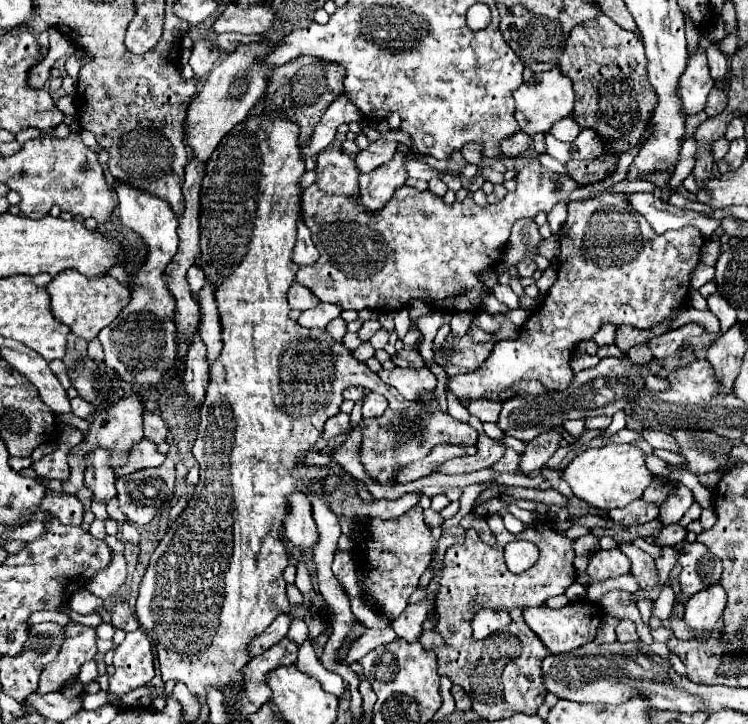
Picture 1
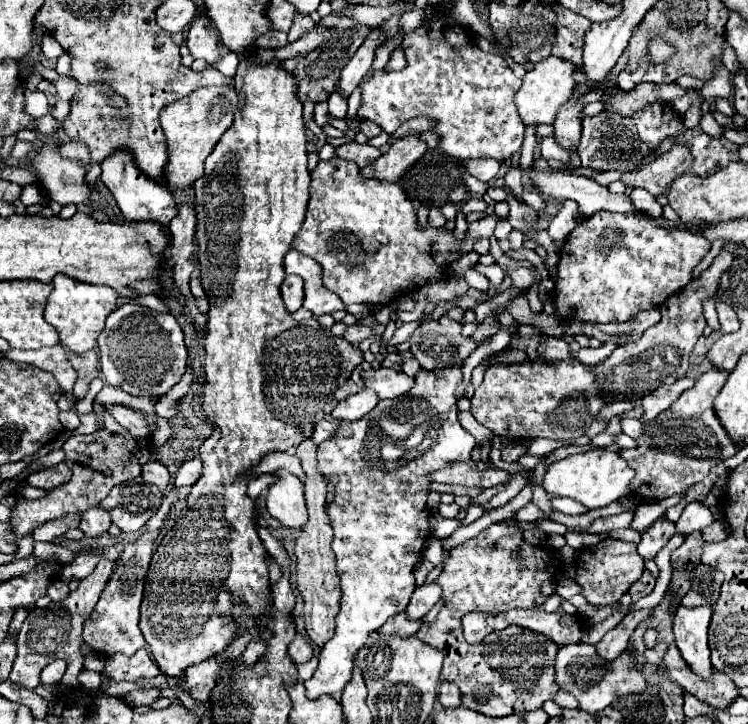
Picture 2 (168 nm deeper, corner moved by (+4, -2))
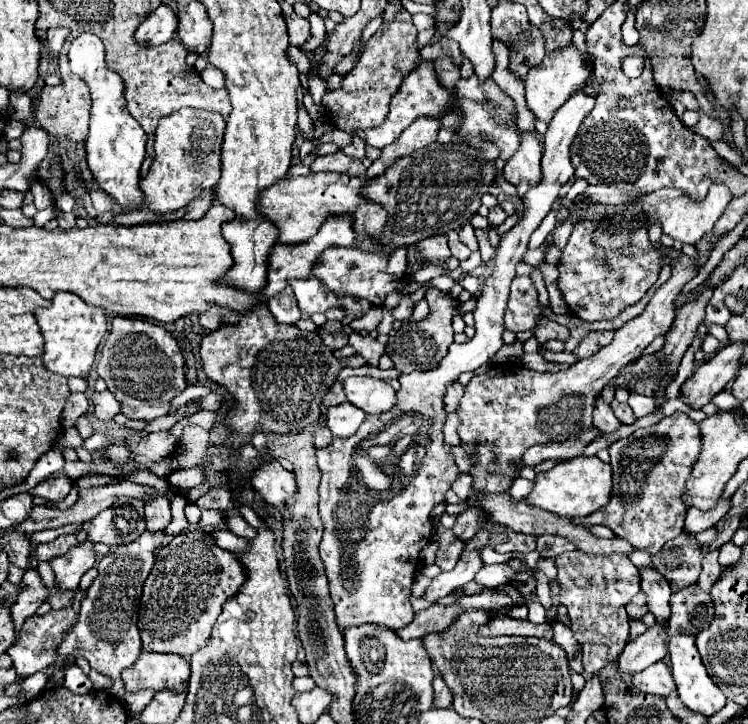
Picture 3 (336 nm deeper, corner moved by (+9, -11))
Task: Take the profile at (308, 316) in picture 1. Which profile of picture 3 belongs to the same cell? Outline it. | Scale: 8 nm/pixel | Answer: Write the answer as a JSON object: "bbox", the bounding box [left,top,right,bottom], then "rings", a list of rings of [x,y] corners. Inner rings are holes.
{"bbox":[289,276,343,316],"rings":[[[309,276],[305,280],[291,280],[289,284],[299,302],[299,310],[307,316],[343,304],[343,298],[335,292],[329,292],[329,288],[325,288],[315,276]]]}

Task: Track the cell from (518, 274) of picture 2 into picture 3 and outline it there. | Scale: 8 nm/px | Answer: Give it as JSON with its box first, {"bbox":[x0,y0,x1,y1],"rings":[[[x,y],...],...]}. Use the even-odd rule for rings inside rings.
{"bbox":[505,278,543,332],"rings":[[[513,278],[511,296],[505,310],[505,328],[511,332],[531,330],[543,316],[541,304],[537,300],[537,288],[531,278]]]}

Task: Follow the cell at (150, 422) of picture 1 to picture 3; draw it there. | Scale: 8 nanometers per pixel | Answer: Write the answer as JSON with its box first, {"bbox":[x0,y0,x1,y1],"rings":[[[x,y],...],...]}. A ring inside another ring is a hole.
{"bbox":[91,390,119,420],"rings":[[[107,390],[95,392],[91,396],[91,402],[93,402],[93,414],[101,420],[111,420],[115,416],[115,412],[119,412],[119,402]]]}

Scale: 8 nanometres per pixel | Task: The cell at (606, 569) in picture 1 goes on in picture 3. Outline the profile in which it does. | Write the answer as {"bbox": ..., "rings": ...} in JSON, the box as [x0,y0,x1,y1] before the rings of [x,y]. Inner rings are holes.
{"bbox":[555,550,641,674],"rings":[[[581,550],[565,552],[555,558],[557,578],[561,588],[561,604],[571,618],[575,640],[583,646],[583,666],[587,674],[597,674],[607,664],[615,662],[629,642],[629,618],[625,606],[641,590],[639,570],[625,554],[593,556]]]}

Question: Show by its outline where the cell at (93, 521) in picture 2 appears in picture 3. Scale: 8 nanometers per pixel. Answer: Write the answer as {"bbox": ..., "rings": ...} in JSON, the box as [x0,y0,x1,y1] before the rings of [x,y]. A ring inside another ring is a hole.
{"bbox":[51,542,95,590],"rings":[[[93,542],[77,544],[65,556],[53,558],[51,568],[55,570],[55,586],[59,590],[77,590],[81,576],[93,568],[95,564],[95,550]]]}

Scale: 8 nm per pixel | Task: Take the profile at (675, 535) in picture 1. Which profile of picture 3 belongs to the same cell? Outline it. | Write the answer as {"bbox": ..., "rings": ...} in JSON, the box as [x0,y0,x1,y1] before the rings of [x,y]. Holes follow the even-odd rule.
{"bbox":[685,498,731,534],"rings":[[[721,498],[719,504],[715,504],[715,508],[709,510],[709,512],[703,512],[699,508],[689,508],[687,518],[685,518],[685,530],[691,532],[691,534],[703,532],[703,530],[715,526],[729,512],[729,508],[731,508],[729,498]]]}

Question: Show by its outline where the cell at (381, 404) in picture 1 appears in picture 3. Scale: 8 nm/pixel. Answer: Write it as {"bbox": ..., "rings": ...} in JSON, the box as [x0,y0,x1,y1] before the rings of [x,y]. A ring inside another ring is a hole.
{"bbox":[327,402,367,438],"rings":[[[343,402],[343,404],[327,408],[327,428],[331,430],[333,436],[347,438],[357,432],[357,428],[365,420],[365,416],[367,414],[363,410],[355,408],[349,402]]]}

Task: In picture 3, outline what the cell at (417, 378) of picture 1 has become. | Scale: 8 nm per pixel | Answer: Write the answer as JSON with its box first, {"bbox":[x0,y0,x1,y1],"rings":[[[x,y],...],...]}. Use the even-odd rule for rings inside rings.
{"bbox":[343,378,395,414],"rings":[[[347,378],[343,380],[347,402],[367,414],[383,414],[395,404],[395,390],[379,378]]]}

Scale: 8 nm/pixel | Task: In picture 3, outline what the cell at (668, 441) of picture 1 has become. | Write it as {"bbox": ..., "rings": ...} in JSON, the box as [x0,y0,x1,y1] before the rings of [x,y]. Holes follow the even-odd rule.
{"bbox":[593,396,621,434],"rings":[[[599,396],[599,400],[597,400],[597,408],[595,408],[595,412],[593,412],[593,424],[595,424],[595,428],[599,428],[603,434],[611,434],[611,432],[615,432],[619,426],[621,426],[621,422],[615,418],[615,414],[613,414],[613,410],[611,410],[611,406]]]}

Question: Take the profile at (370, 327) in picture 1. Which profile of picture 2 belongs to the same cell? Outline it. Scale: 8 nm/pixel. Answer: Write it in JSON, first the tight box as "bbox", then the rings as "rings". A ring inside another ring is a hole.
{"bbox":[344,323,374,345],"rings":[[[360,323],[360,325],[348,327],[346,333],[344,333],[344,339],[346,339],[348,343],[352,343],[352,345],[358,345],[358,343],[362,343],[364,339],[368,339],[368,337],[372,337],[372,335],[374,335],[374,327]]]}

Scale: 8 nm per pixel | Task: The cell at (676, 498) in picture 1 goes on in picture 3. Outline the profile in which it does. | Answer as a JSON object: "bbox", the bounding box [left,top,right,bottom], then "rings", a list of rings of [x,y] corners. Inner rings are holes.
{"bbox":[641,568,673,624],"rings":[[[645,568],[641,570],[641,588],[645,592],[647,608],[655,616],[659,624],[665,624],[671,616],[669,610],[669,598],[673,594],[669,582],[655,570],[655,568]]]}

